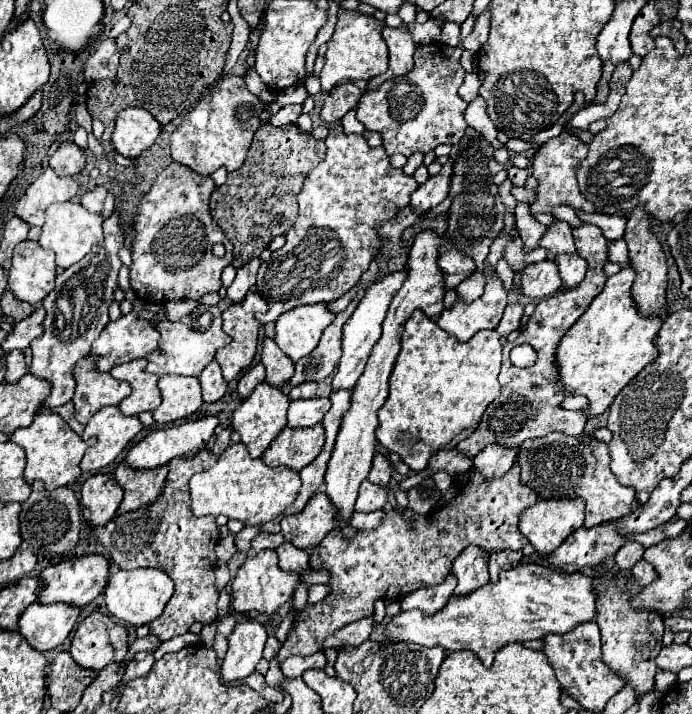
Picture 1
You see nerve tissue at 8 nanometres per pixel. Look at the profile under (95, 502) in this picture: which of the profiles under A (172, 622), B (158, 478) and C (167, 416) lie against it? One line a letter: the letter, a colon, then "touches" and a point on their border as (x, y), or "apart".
A: touches (110, 519)
B: touches (123, 492)
C: apart

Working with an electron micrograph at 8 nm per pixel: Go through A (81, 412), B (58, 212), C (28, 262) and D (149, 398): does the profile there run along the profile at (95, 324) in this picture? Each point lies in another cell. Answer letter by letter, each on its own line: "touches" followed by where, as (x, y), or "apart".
A: touches (74, 377)
B: touches (91, 247)
C: touches (51, 290)
D: apart

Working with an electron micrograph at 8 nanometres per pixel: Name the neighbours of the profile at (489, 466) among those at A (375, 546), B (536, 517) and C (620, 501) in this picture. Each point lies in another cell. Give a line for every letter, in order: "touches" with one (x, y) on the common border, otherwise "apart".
A: touches (494, 477)
B: apart
C: touches (518, 454)

